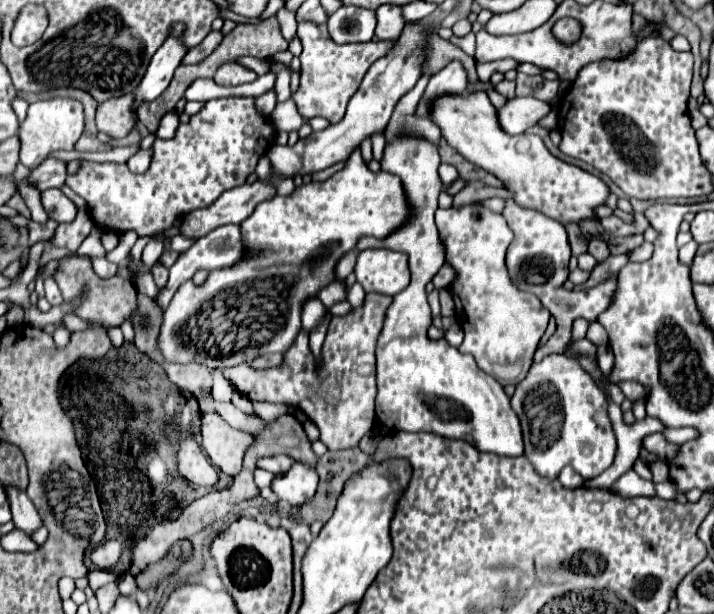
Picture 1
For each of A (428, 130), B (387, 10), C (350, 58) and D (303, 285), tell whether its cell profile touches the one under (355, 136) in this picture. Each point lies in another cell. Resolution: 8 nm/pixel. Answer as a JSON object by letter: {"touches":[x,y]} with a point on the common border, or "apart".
{"A":{"touches":[398,101]},"B":{"touches":[400,33]},"C":{"touches":[360,83]},"D":{"touches":[351,152]}}

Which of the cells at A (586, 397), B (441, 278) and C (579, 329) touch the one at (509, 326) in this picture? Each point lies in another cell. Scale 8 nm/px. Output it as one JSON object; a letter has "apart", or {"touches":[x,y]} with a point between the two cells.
{"A":{"touches":[527,371]},"B":{"touches":[455,271]},"C":"apart"}

